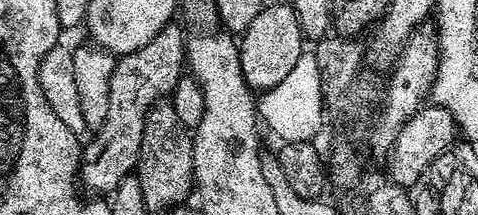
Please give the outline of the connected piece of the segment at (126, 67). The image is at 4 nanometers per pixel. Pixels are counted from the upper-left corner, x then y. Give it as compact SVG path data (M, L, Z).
M171 22L152 38L152 42L140 46L140 50L132 50L132 54L117 57L112 70L112 86L108 90L108 118L93 133L90 141L85 141L80 152L80 184L90 194L113 194L116 186L125 176L131 175L138 167L138 151L140 142L144 138L144 122L150 109L163 98L169 97L176 82L184 75L184 61L186 58L186 42L184 32L177 28L177 23Z

